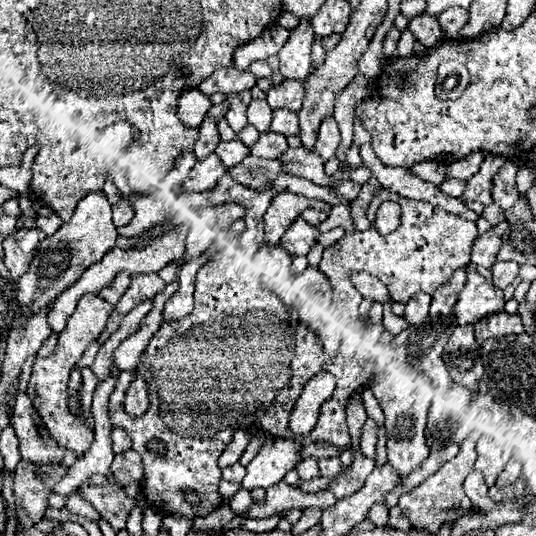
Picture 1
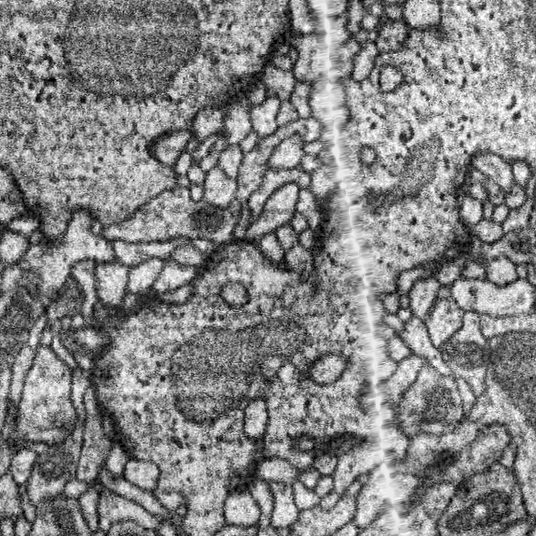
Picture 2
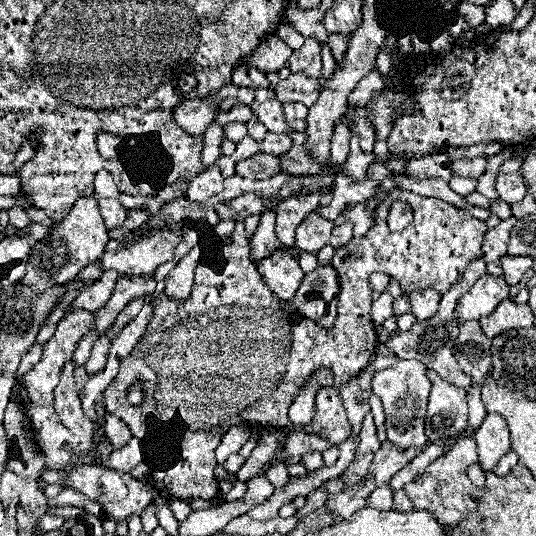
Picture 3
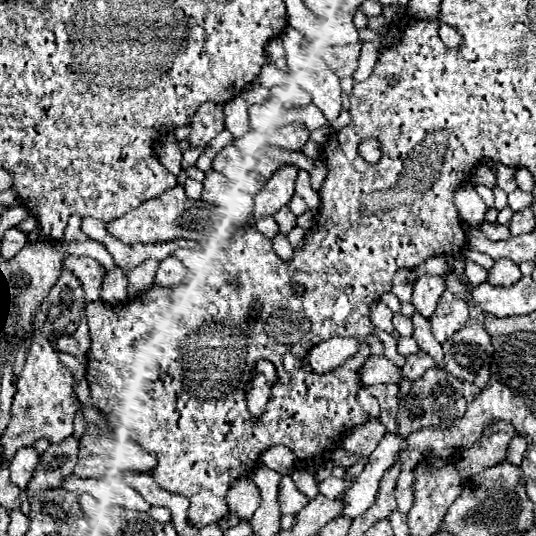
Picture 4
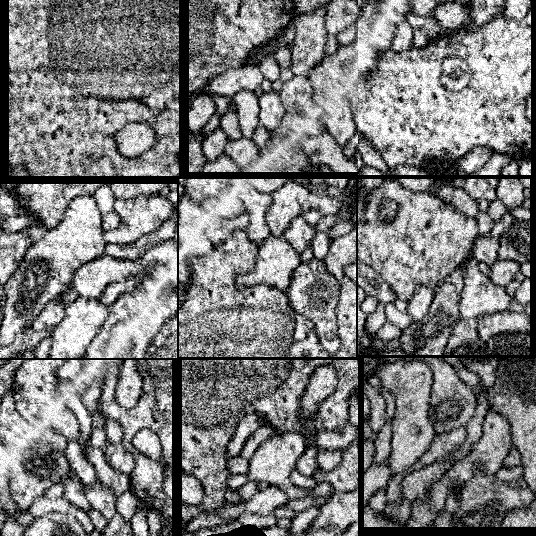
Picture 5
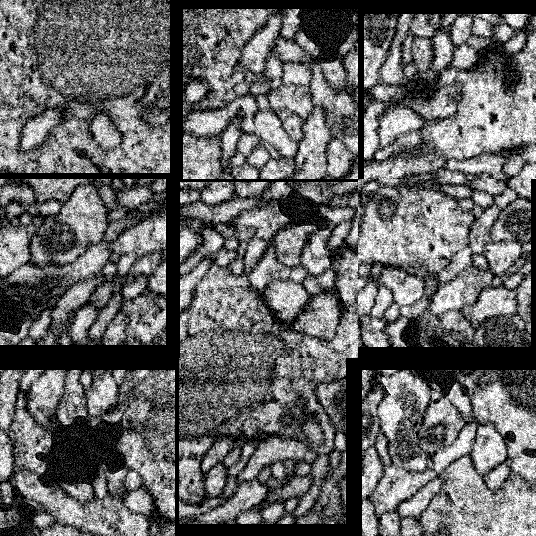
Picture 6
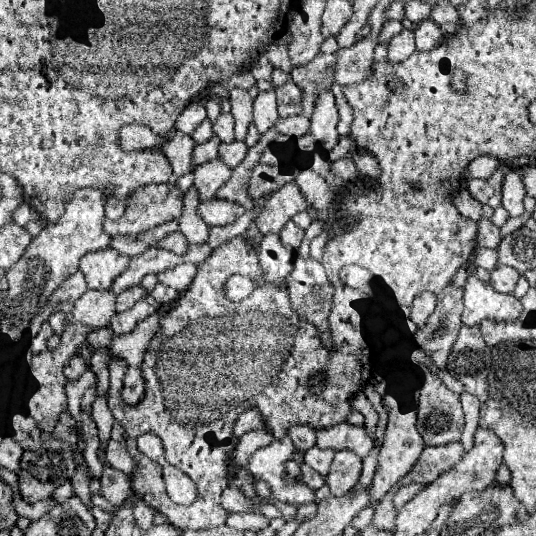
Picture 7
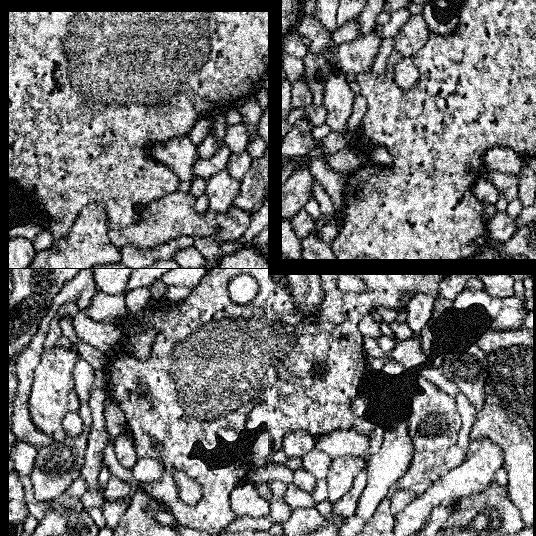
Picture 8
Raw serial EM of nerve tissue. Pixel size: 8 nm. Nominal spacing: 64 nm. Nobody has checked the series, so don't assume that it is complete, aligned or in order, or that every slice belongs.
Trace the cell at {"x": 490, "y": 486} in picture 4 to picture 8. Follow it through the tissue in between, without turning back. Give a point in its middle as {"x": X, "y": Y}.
{"x": 474, "y": 524}

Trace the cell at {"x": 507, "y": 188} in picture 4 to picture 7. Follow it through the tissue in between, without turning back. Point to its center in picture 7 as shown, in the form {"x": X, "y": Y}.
{"x": 483, "y": 167}

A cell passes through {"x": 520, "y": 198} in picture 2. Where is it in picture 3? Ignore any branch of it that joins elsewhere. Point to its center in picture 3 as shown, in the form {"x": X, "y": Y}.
{"x": 511, "y": 187}

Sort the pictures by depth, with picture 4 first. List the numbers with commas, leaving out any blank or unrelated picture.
4, 2, 8, 7, 5, 1, 3, 6

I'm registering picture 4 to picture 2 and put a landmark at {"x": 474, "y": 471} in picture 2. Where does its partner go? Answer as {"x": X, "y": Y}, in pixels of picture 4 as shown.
{"x": 477, "y": 472}

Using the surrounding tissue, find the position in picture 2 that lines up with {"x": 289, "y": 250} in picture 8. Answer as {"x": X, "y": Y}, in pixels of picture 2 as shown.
{"x": 277, "y": 267}

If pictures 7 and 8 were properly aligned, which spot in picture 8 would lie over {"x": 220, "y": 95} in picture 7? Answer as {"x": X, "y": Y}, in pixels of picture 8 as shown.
{"x": 228, "y": 107}

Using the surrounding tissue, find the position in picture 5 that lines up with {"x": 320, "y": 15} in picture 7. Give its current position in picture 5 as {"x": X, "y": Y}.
{"x": 326, "y": 12}

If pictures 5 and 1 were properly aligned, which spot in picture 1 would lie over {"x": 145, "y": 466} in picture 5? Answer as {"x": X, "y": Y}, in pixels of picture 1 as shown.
{"x": 153, "y": 471}

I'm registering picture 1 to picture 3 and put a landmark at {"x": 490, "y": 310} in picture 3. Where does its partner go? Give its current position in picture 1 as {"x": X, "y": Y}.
{"x": 480, "y": 316}

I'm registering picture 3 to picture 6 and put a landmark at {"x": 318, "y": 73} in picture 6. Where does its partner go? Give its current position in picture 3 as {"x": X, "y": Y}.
{"x": 324, "y": 64}

